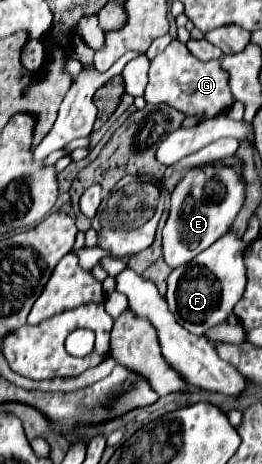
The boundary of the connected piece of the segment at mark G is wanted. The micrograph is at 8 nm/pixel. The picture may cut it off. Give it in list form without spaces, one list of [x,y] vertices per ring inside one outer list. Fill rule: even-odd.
[[[172,40],[168,48],[156,56],[148,70],[148,86],[144,92],[146,104],[166,104],[178,112],[182,112],[186,118],[196,116],[200,122],[206,118],[220,116],[232,108],[236,102],[230,86],[228,86],[228,72],[222,68],[220,60],[208,60],[202,62],[194,56],[190,56],[190,50],[186,44]]]

